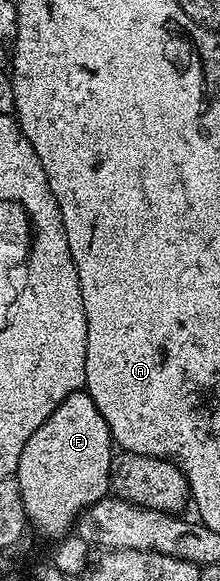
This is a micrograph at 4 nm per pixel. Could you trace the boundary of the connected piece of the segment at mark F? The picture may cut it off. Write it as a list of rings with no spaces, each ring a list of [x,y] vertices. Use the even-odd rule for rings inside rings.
[[[85,389],[72,392],[72,396],[64,399],[56,412],[28,436],[28,444],[24,444],[24,452],[20,452],[16,477],[29,525],[43,530],[52,540],[69,535],[78,515],[111,493],[110,466],[115,453],[116,443],[92,396]]]

